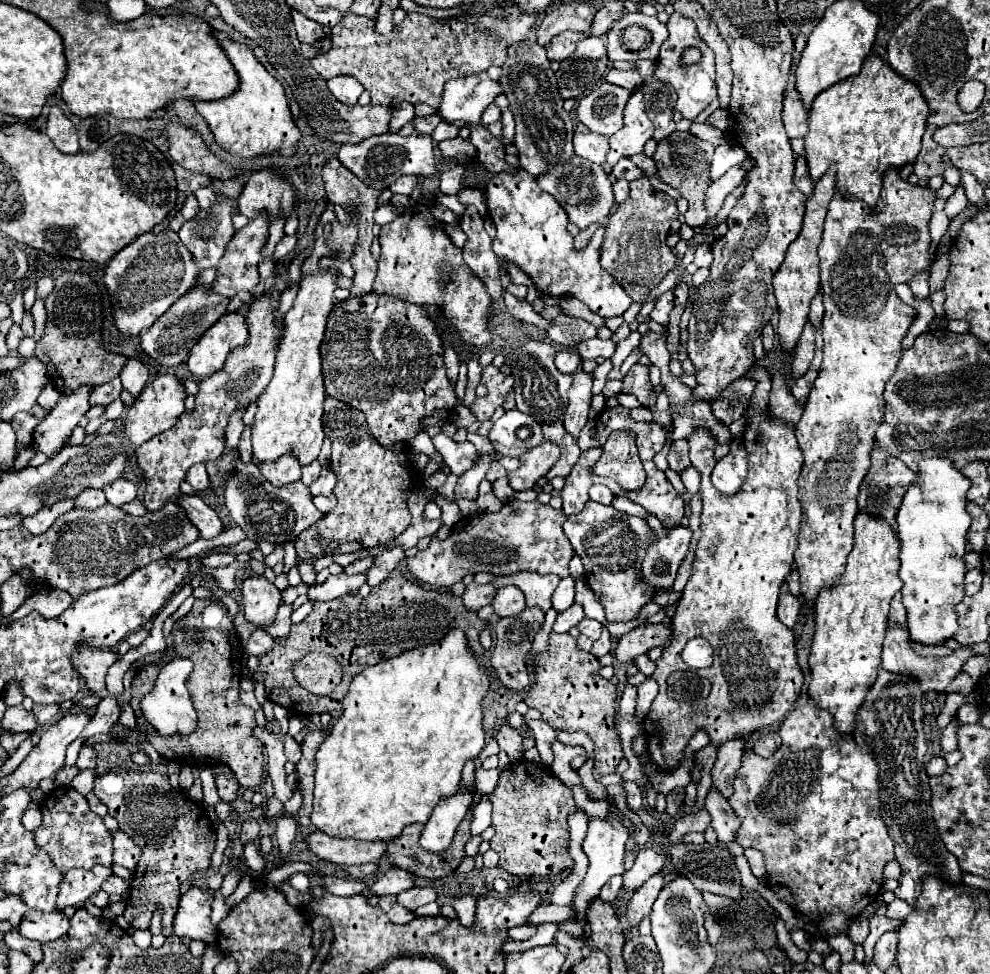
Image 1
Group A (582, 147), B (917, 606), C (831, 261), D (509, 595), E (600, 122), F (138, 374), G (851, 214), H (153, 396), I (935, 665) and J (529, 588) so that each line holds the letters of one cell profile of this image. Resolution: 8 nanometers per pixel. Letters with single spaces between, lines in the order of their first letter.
A
B
C G
D
E
F
H
I
J

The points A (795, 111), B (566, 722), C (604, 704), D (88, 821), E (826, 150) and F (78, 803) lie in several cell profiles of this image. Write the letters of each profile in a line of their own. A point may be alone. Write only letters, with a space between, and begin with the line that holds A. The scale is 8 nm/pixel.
A
B C
D F
E

